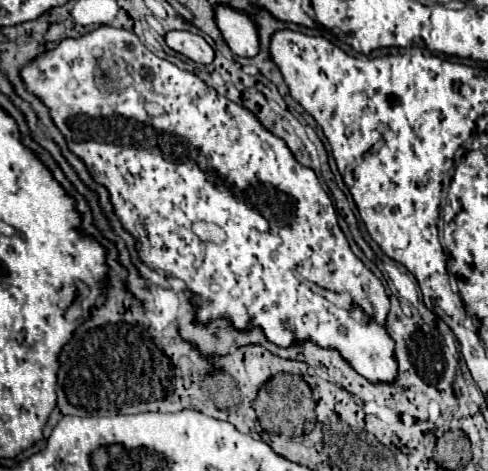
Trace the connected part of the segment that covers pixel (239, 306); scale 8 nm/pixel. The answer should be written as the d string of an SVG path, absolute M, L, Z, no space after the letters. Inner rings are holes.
M100 26L100 28L88 32L80 38L64 38L52 50L44 50L34 60L24 64L20 68L20 78L26 86L26 90L30 94L34 94L48 108L54 126L66 138L68 150L86 164L86 170L92 174L94 182L104 186L110 192L110 200L114 200L114 210L116 210L118 220L122 222L122 228L136 238L136 246L138 246L136 250L140 254L140 260L150 270L162 270L162 272L168 272L168 276L174 276L178 280L182 280L186 284L186 288L194 294L196 300L192 300L192 304L198 302L198 306L194 310L196 312L196 322L210 324L212 320L226 318L234 330L248 332L252 328L262 328L264 336L280 348L288 348L290 344L298 344L298 340L310 340L310 342L318 344L320 348L338 350L340 356L360 376L370 380L370 384L380 384L380 382L392 384L398 378L398 360L396 360L396 354L394 354L396 344L390 338L390 334L386 332L386 316L388 316L388 310L390 310L390 300L386 296L386 290L384 290L382 282L350 250L350 244L348 244L344 232L338 226L338 218L336 218L336 210L332 201L328 198L328 194L322 190L316 174L310 168L302 166L294 158L294 154L290 152L286 142L280 136L274 136L270 130L266 130L260 124L260 120L254 116L254 112L250 112L242 104L236 104L236 102L220 96L214 88L208 88L204 82L196 84L196 88L192 84L192 88L190 88L190 80L200 80L196 74L180 70L172 62L154 56L138 40L138 36L134 32L116 30L116 28L110 28L110 26ZM146 102L158 102L164 108L164 114L160 118L152 118L152 122L150 122L150 116L144 110ZM196 221L214 222L214 224L222 226L224 232L226 232L226 242L222 244L206 243L204 260L200 262L200 266L192 266L194 260L198 260L198 256L200 256L198 252L202 252L202 242L190 230L190 226ZM190 268L194 268L196 272L192 274Z

